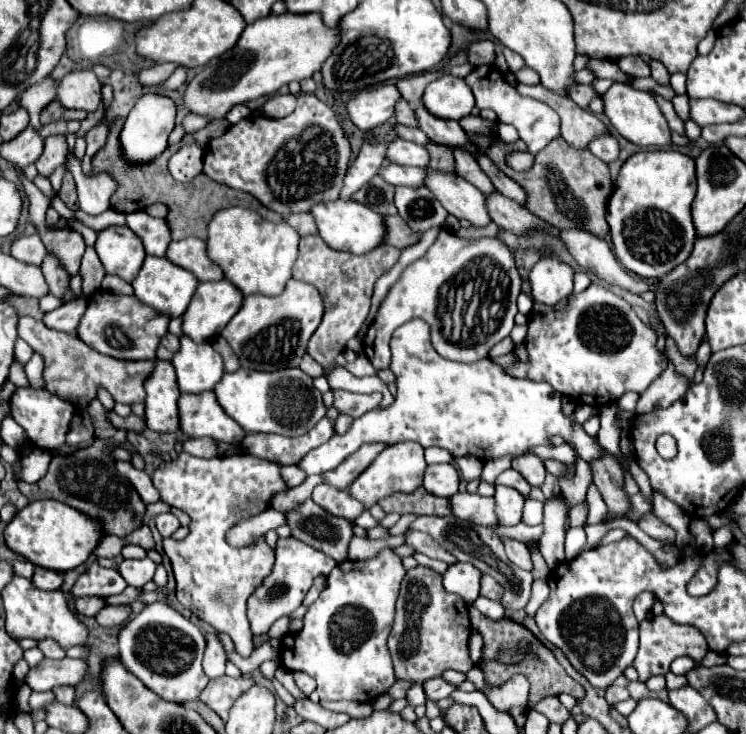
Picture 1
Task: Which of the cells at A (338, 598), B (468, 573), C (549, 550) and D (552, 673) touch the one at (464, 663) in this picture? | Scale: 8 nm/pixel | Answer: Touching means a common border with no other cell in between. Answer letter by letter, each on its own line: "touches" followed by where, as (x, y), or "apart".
A: touches (391, 628)
B: touches (453, 592)
C: apart
D: touches (469, 616)

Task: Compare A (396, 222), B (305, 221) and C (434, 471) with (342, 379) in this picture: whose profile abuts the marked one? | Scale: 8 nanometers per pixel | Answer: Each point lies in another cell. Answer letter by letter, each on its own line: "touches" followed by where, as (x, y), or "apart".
A: touches (393, 245)
B: touches (309, 234)
C: apart

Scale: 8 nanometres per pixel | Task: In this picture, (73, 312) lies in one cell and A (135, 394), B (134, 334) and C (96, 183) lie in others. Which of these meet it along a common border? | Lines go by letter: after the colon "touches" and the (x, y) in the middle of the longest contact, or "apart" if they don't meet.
A: touches (56, 329)
B: touches (81, 316)
C: apart

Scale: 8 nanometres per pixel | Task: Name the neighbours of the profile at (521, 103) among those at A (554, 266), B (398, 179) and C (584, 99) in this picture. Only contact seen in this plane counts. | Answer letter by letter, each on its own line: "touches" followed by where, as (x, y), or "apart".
A: apart
B: apart
C: apart

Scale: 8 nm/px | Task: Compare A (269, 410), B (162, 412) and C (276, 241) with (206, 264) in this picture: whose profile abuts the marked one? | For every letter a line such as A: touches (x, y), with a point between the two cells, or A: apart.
A: apart
B: apart
C: touches (213, 261)

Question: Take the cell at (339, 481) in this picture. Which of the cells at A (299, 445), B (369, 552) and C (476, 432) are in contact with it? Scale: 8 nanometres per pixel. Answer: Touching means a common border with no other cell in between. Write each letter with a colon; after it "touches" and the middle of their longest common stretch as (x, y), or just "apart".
A: apart
B: apart
C: touches (353, 454)

